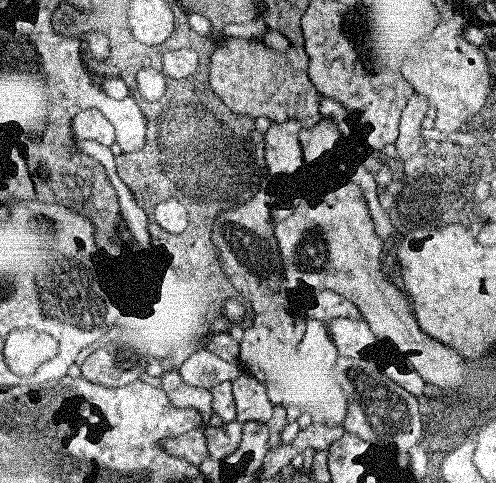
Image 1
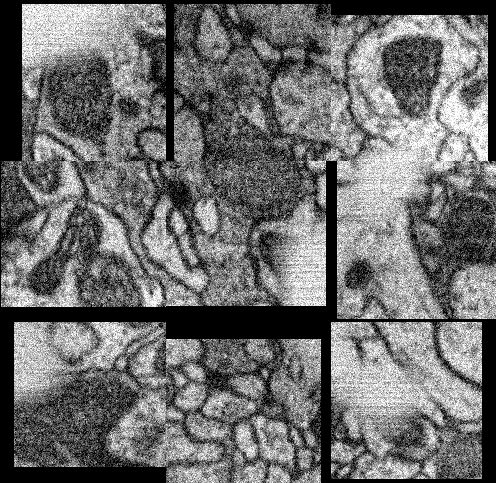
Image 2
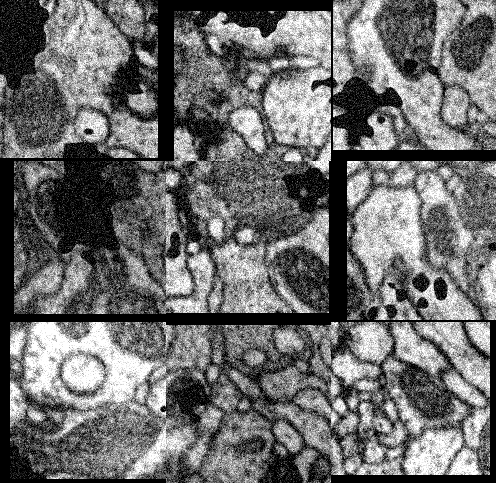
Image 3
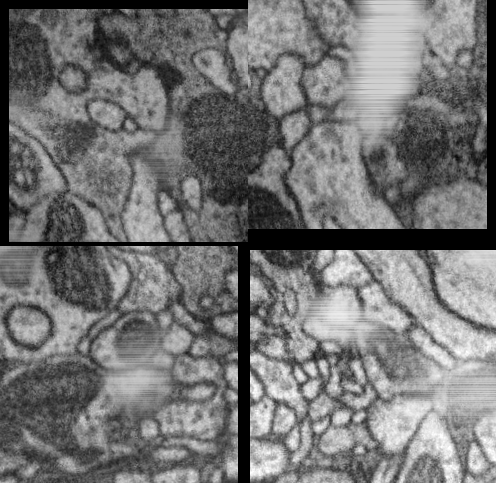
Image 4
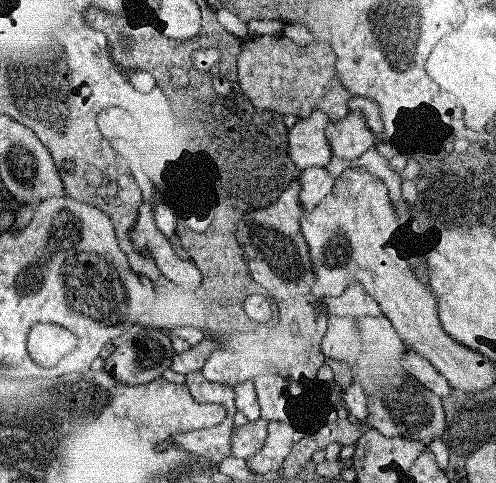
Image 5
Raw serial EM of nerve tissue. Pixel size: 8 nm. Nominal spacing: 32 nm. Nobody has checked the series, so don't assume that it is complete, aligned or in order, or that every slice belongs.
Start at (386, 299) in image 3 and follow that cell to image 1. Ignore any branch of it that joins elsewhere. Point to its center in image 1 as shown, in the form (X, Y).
(328, 305)

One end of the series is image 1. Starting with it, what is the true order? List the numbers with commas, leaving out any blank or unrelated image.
1, 5, 2, 4, 3

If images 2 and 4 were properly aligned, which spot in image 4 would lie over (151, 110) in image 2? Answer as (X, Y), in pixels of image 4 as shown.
(96, 78)

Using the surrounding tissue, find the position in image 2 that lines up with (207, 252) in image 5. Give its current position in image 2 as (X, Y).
(216, 256)

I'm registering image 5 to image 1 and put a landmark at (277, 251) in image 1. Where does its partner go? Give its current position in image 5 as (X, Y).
(301, 248)

